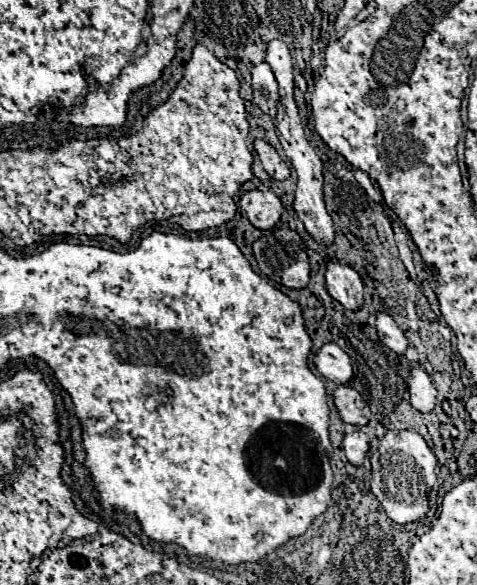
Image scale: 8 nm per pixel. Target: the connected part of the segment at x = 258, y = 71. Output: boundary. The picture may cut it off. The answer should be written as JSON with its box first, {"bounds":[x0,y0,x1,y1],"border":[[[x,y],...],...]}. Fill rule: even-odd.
{"bounds":[253,62,279,118],"border":[[[267,62],[257,64],[253,70],[253,102],[271,118],[277,114],[277,102],[279,102],[279,92],[277,92],[277,82],[273,76],[273,70],[269,68]]]}

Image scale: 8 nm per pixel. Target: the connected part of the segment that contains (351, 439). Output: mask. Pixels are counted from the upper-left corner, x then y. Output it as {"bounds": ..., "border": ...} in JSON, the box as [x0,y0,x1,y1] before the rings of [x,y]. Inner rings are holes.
{"bounds":[343,430,369,466],"border":[[[355,430],[355,432],[347,434],[345,440],[343,440],[343,448],[345,448],[347,460],[353,466],[361,466],[363,460],[365,460],[365,456],[367,456],[367,450],[369,450],[367,434],[363,434],[361,430]]]}

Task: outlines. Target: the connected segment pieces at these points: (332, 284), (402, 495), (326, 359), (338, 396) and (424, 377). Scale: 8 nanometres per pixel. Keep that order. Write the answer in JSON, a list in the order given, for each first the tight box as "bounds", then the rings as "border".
[{"bounds":[327,260,363,310],"border":[[[331,260],[327,264],[327,292],[347,310],[359,310],[363,304],[363,282],[353,268]]]},{"bounds":[371,430,437,524],"border":[[[409,430],[387,432],[371,464],[373,464],[371,492],[381,502],[385,514],[397,524],[423,520],[429,512],[429,492],[433,490],[437,480],[435,474],[437,458],[423,440],[423,436]]]},{"bounds":[315,342,353,384],"border":[[[333,342],[325,344],[317,356],[315,366],[321,372],[321,376],[333,380],[335,384],[347,384],[353,378],[353,368],[349,356]]]},{"bounds":[335,386,371,426],"border":[[[337,386],[335,394],[335,406],[343,418],[345,424],[353,426],[365,426],[371,418],[367,402],[361,398],[361,394],[349,386]]]},{"bounds":[407,368,437,414],"border":[[[423,368],[411,370],[411,378],[409,378],[407,386],[409,386],[413,408],[417,408],[423,414],[427,414],[427,412],[431,412],[435,408],[437,390],[435,390],[429,374]]]}]

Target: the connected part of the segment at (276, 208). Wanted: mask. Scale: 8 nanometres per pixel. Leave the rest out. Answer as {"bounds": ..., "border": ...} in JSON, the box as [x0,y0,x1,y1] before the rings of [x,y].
{"bounds":[239,190,283,230],"border":[[[249,190],[239,198],[239,206],[245,210],[249,222],[259,230],[273,228],[283,212],[281,200],[271,190]]]}

